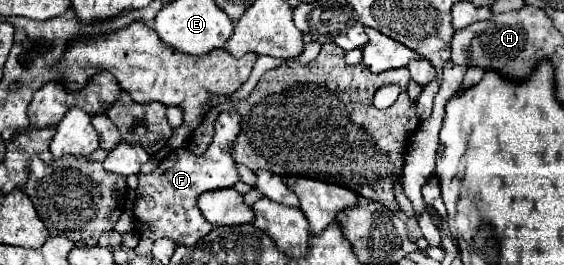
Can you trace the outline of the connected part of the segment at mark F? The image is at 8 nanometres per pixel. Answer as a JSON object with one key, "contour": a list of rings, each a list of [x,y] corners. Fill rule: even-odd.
{"contour":[[[234,111],[220,113],[214,123],[214,129],[216,129],[214,139],[202,155],[194,155],[186,147],[178,147],[160,161],[156,171],[148,175],[140,175],[138,191],[136,191],[138,197],[134,205],[134,215],[136,215],[134,231],[138,235],[144,235],[148,239],[170,237],[174,239],[176,245],[194,245],[212,229],[212,225],[200,213],[196,199],[204,191],[224,189],[238,183],[236,163],[228,147],[234,143],[236,135],[240,133],[240,115]]]}

